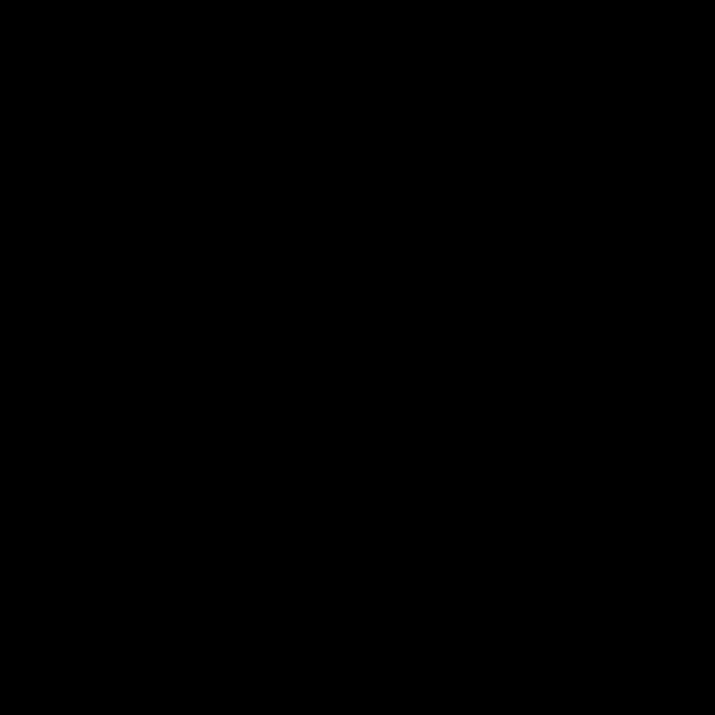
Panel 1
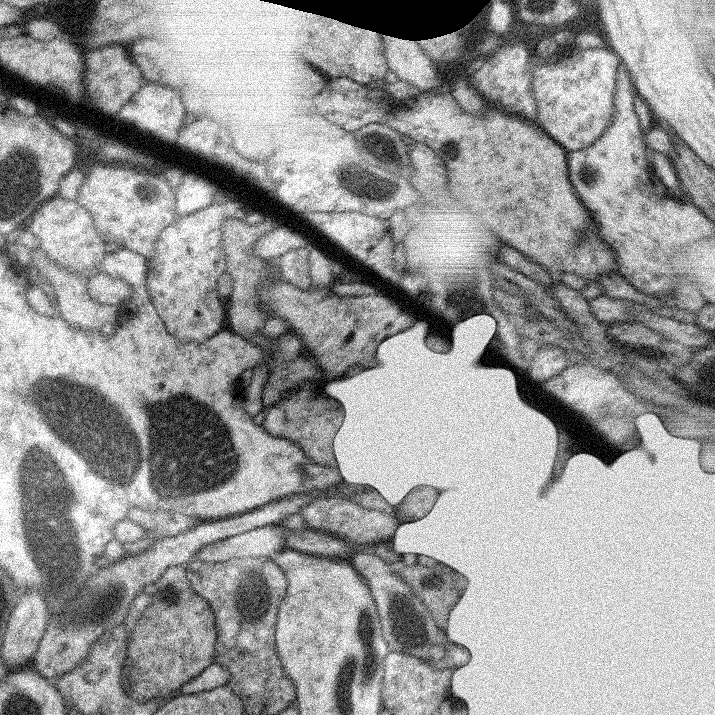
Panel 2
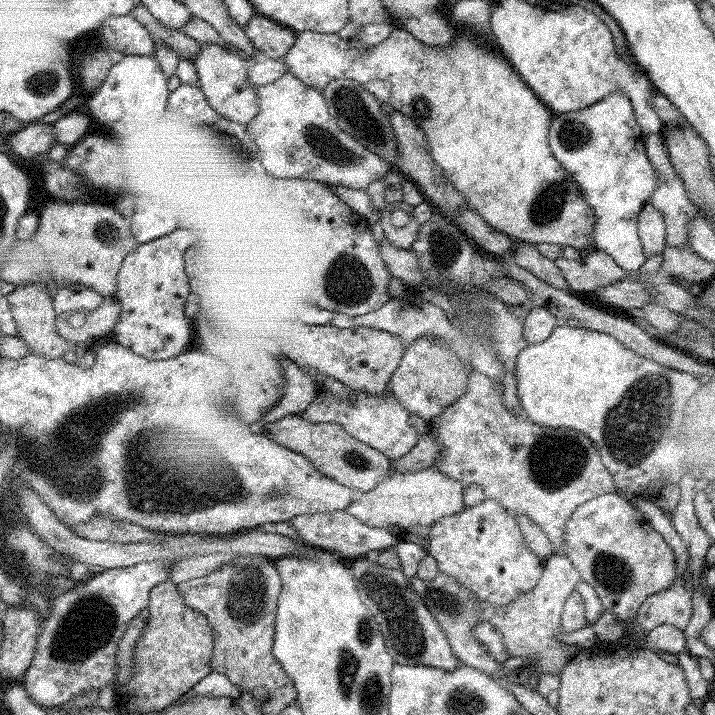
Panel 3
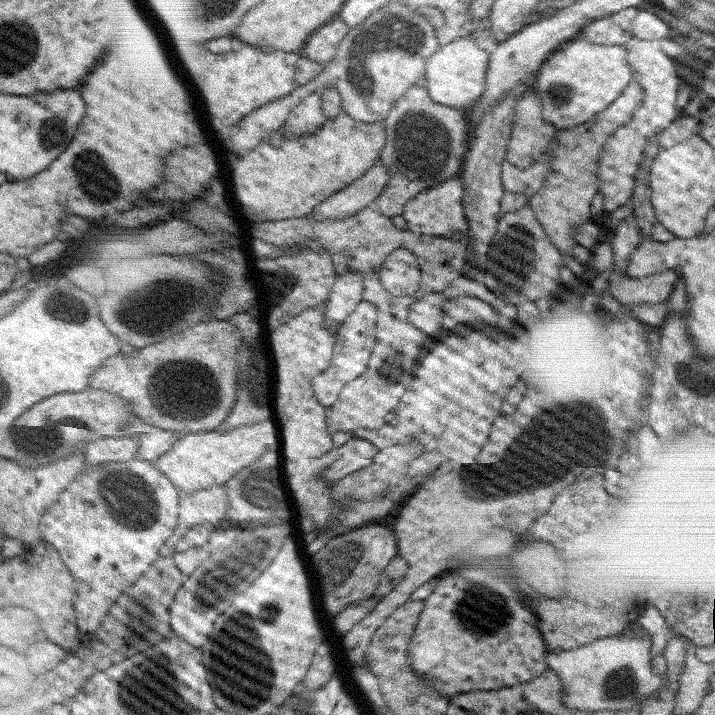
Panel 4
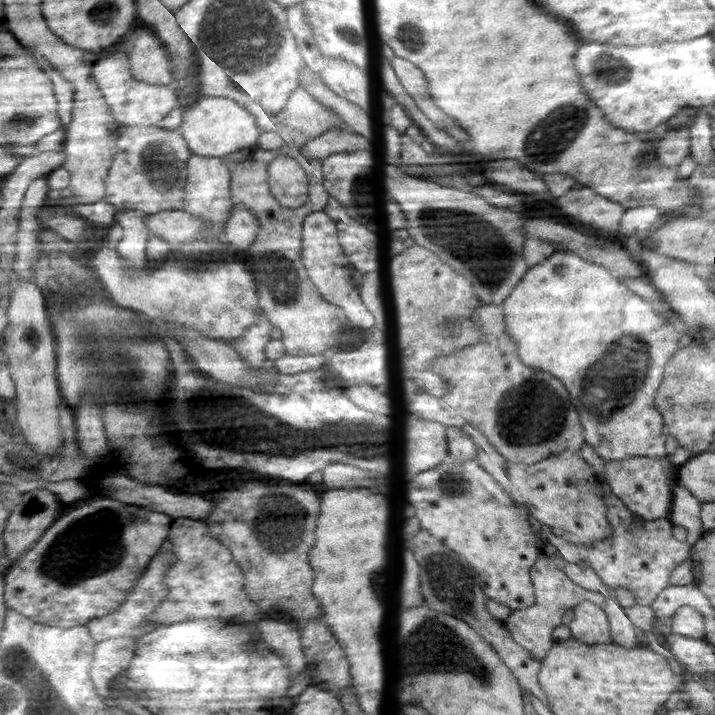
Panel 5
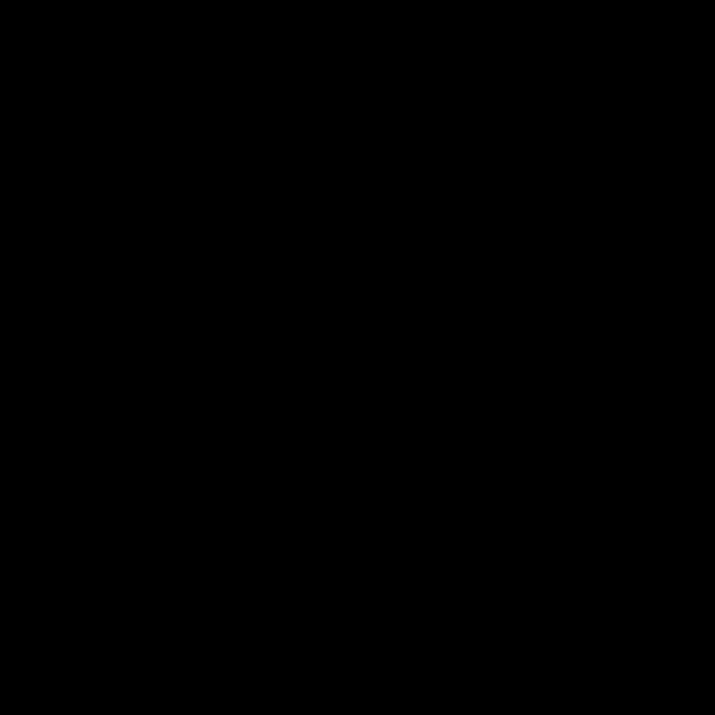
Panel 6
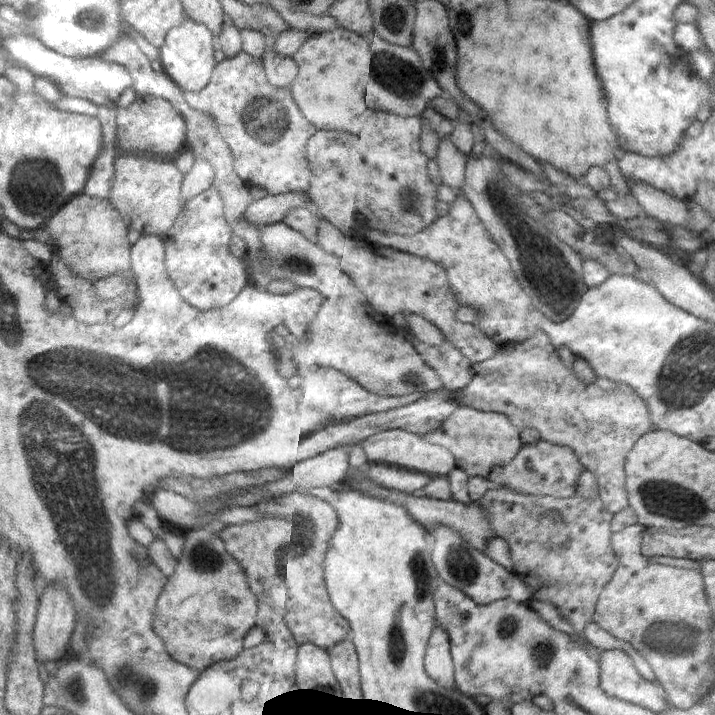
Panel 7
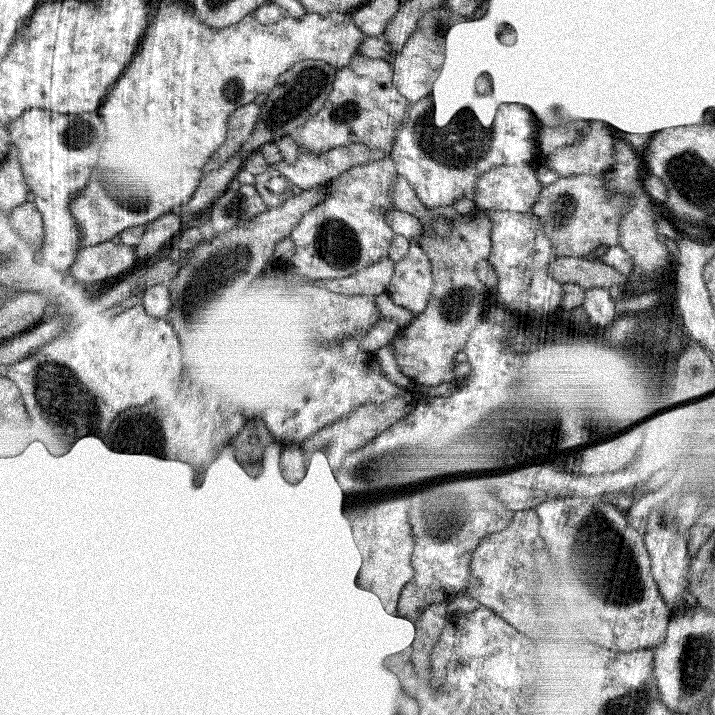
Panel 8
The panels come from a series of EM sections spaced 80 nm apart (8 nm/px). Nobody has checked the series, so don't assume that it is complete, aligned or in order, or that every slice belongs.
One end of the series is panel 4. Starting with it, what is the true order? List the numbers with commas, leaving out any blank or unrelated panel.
4, 5, 8, 3, 2, 7

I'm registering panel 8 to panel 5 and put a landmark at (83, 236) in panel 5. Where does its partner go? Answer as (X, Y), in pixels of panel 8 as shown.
(637, 281)

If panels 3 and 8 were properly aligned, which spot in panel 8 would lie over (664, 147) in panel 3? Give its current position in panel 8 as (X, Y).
(1, 152)

